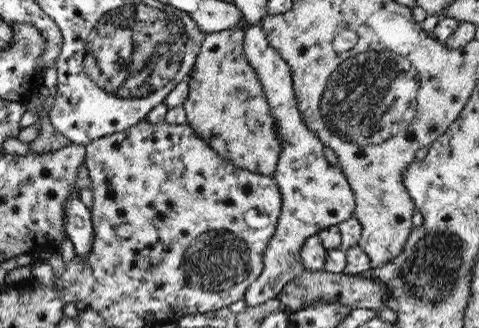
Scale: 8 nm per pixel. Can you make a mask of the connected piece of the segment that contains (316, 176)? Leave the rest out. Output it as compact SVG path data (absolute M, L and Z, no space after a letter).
M258 24L243 27L243 53L261 84L279 140L279 157L271 177L281 196L280 214L263 252L262 272L248 285L242 298L247 306L254 306L276 297L285 284L303 271L299 252L304 241L319 230L352 217L355 200L343 172L338 166L333 167L326 162L322 155L323 144L306 129L296 108L293 78L288 65L280 58L279 52L267 43L264 31Z

